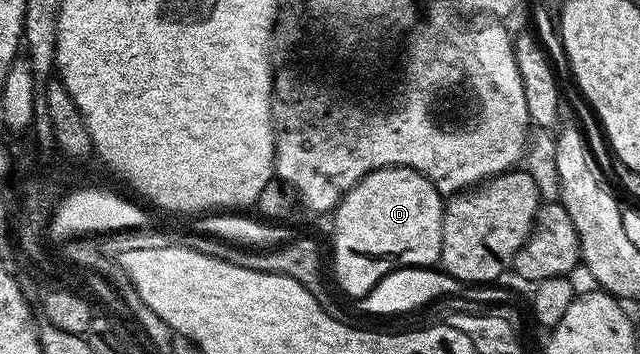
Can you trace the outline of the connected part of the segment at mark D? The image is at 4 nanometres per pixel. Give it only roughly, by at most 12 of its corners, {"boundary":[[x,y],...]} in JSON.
{"boundary":[[407,166],[338,201],[334,278],[366,297],[442,257],[444,195]]}

